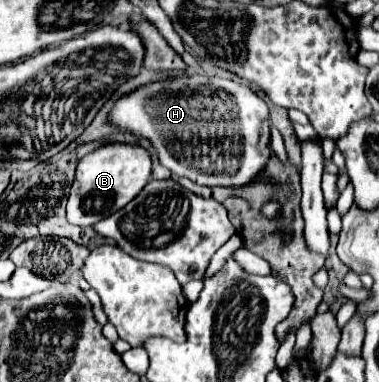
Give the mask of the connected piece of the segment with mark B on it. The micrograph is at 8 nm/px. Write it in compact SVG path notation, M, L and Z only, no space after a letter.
M109 141L99 149L81 157L75 173L75 181L71 185L69 201L67 201L67 219L73 225L89 227L103 217L123 209L151 179L151 155L145 147L137 143L117 143Z

